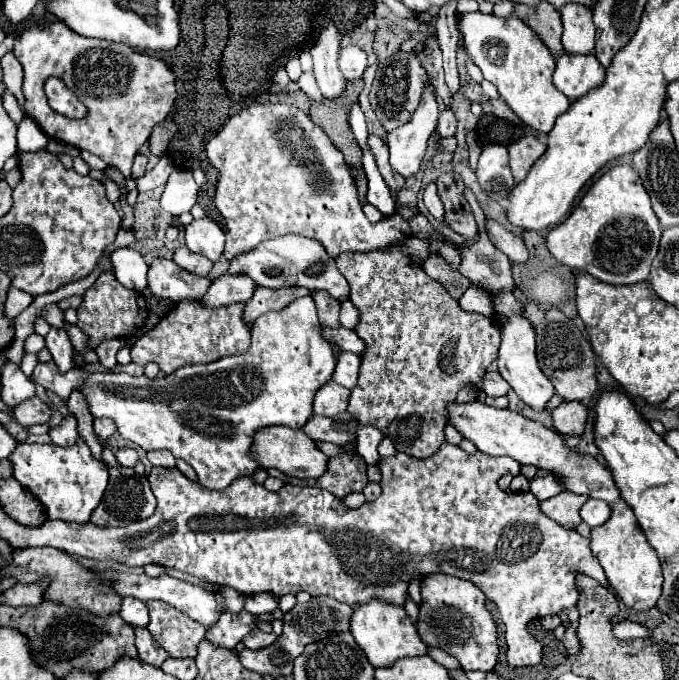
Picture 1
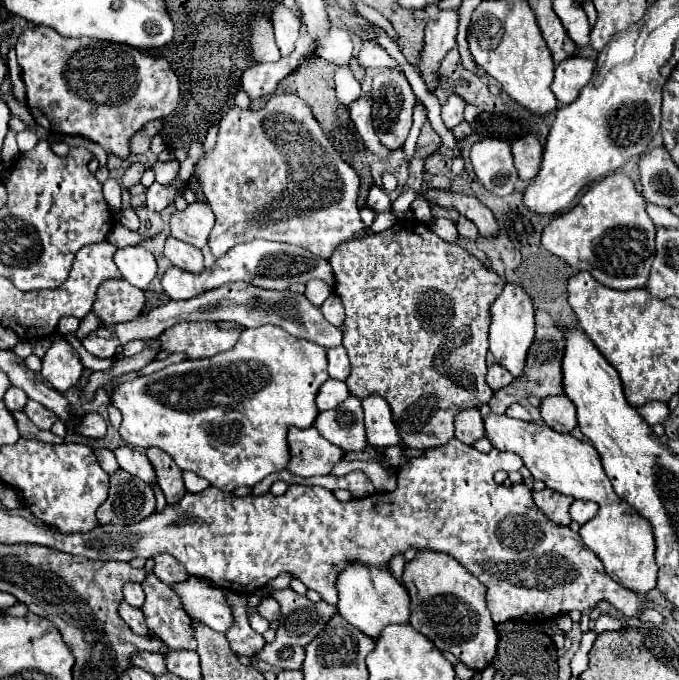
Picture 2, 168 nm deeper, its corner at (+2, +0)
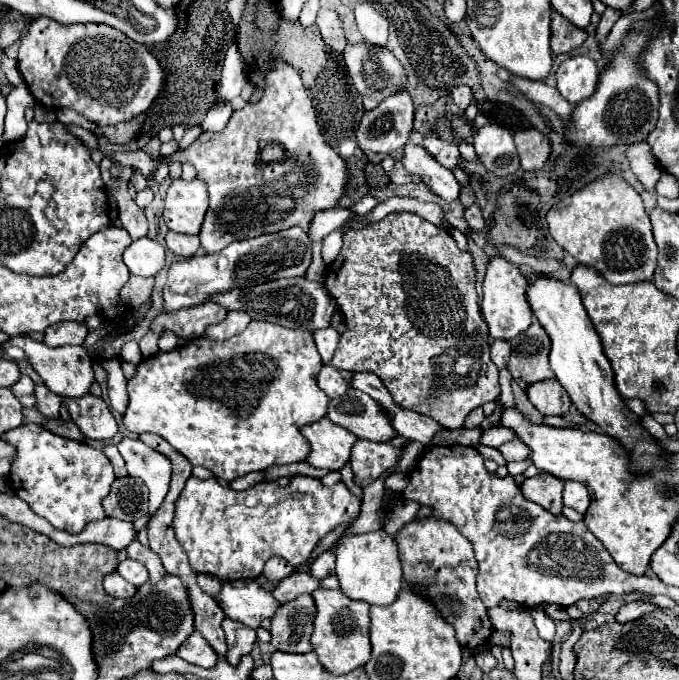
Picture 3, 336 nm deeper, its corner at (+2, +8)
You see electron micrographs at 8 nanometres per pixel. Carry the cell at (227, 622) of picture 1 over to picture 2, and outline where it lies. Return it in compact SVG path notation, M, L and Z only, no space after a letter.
M264 598L262 604L258 606L260 614L266 618L266 620L278 620L280 618L280 604L274 600L274 598Z

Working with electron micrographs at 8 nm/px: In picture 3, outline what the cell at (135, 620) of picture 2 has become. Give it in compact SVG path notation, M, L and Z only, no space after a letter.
M116 572L104 578L104 590L114 596L114 598L132 598L136 594L136 588L132 584L128 584L122 576L118 576Z

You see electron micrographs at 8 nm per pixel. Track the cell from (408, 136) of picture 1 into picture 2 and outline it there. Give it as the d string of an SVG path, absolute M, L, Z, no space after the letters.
M458 8L454 10L440 10L438 18L430 20L426 26L426 36L424 36L424 52L420 60L420 74L428 86L430 92L436 90L436 68L446 56L450 48L456 46L456 34L458 34Z

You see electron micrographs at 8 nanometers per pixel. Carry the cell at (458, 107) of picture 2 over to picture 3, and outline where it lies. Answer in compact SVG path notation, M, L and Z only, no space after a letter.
M456 86L452 90L452 102L460 108L460 110L466 110L468 104L472 102L472 90L468 86Z

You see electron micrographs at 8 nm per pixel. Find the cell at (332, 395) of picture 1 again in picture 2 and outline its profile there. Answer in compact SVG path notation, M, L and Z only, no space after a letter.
M326 380L318 390L316 404L318 404L318 410L324 412L324 410L332 410L332 408L340 406L346 398L348 398L348 388L344 382Z

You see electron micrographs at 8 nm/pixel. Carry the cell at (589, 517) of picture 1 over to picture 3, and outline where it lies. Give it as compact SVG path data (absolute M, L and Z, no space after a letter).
M566 480L564 482L564 504L584 514L590 506L590 492L584 488L584 484Z

